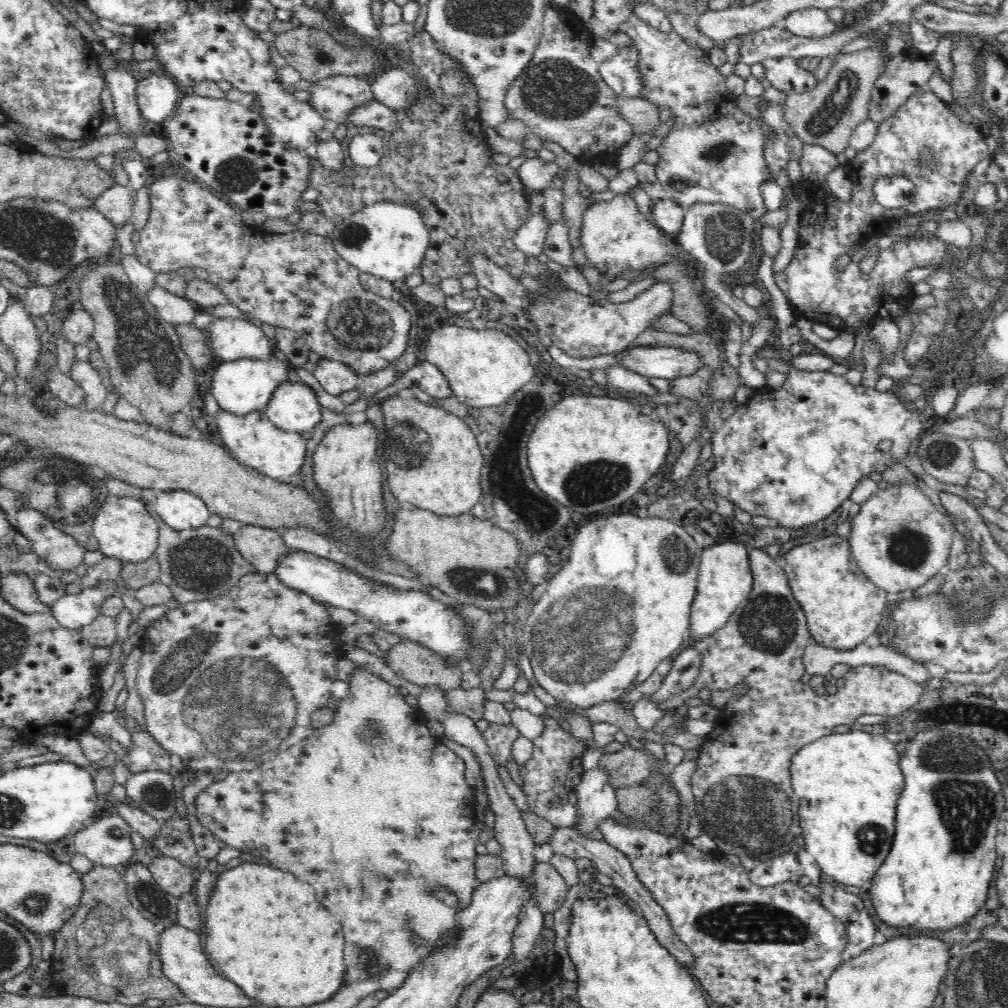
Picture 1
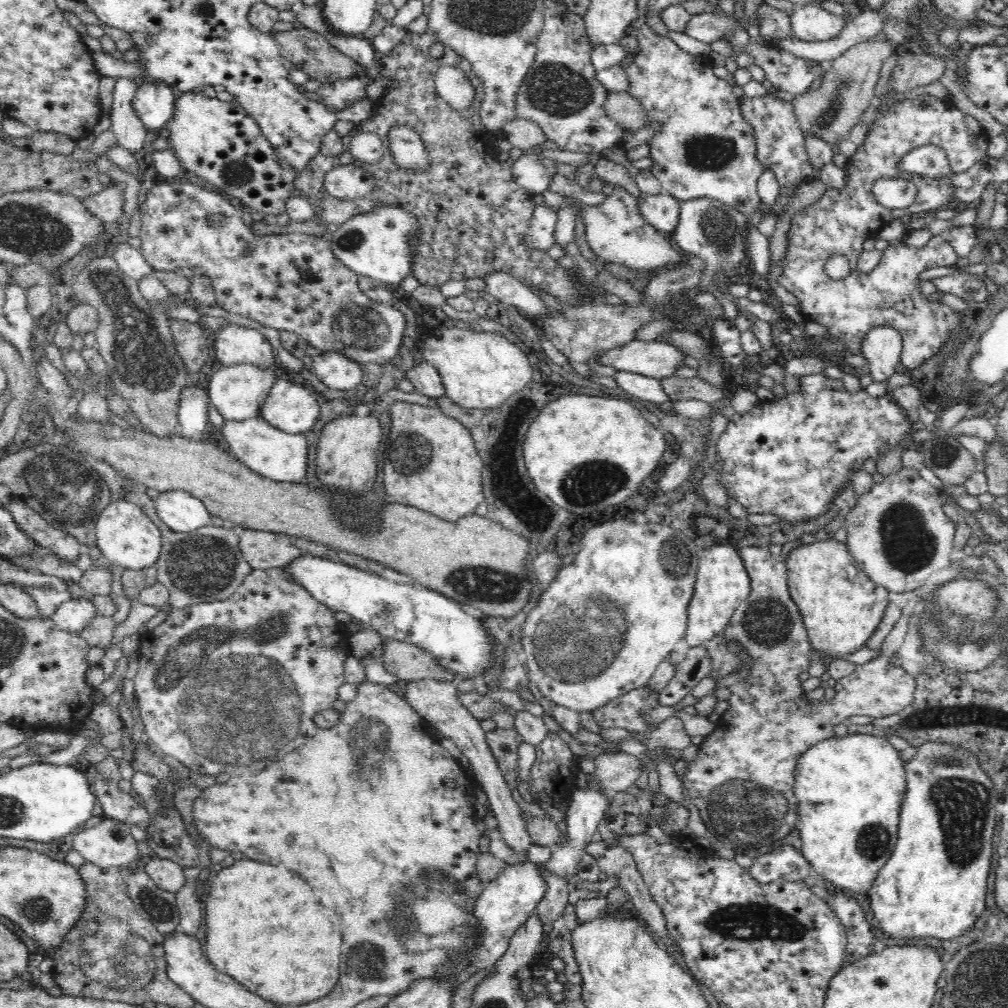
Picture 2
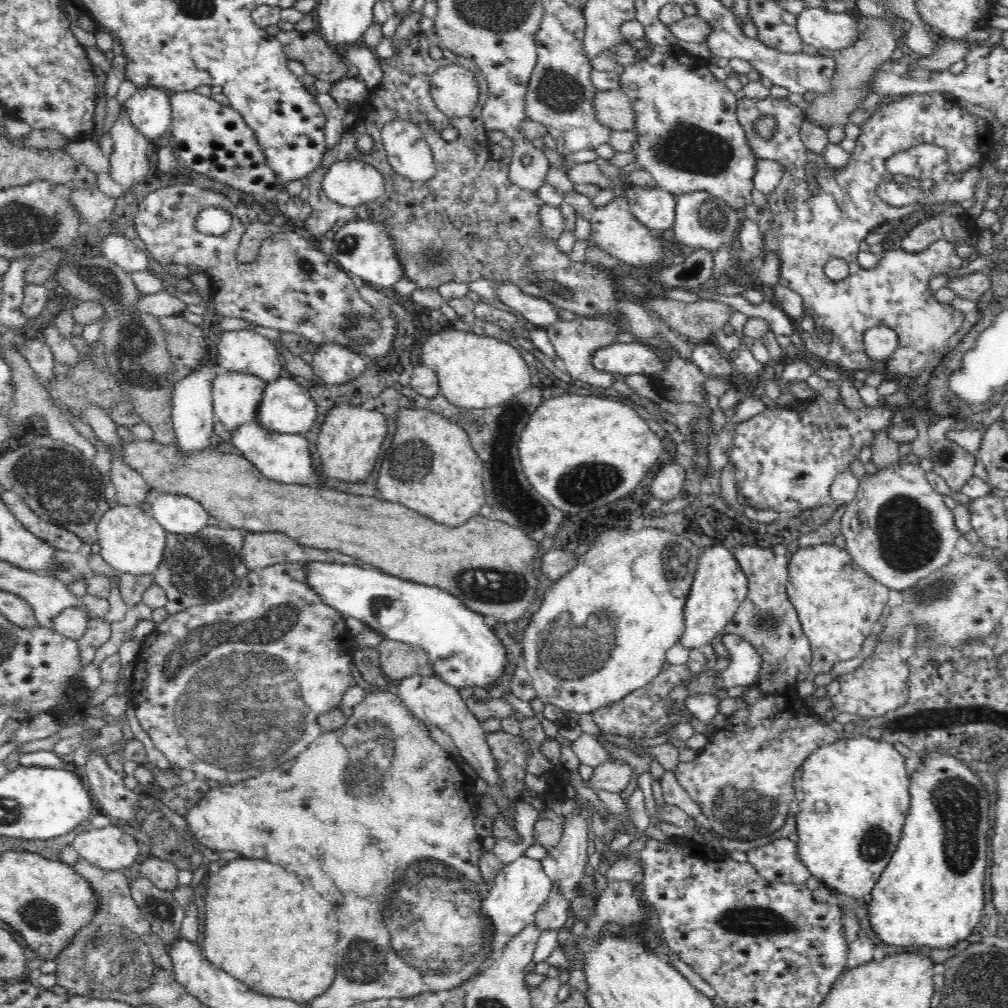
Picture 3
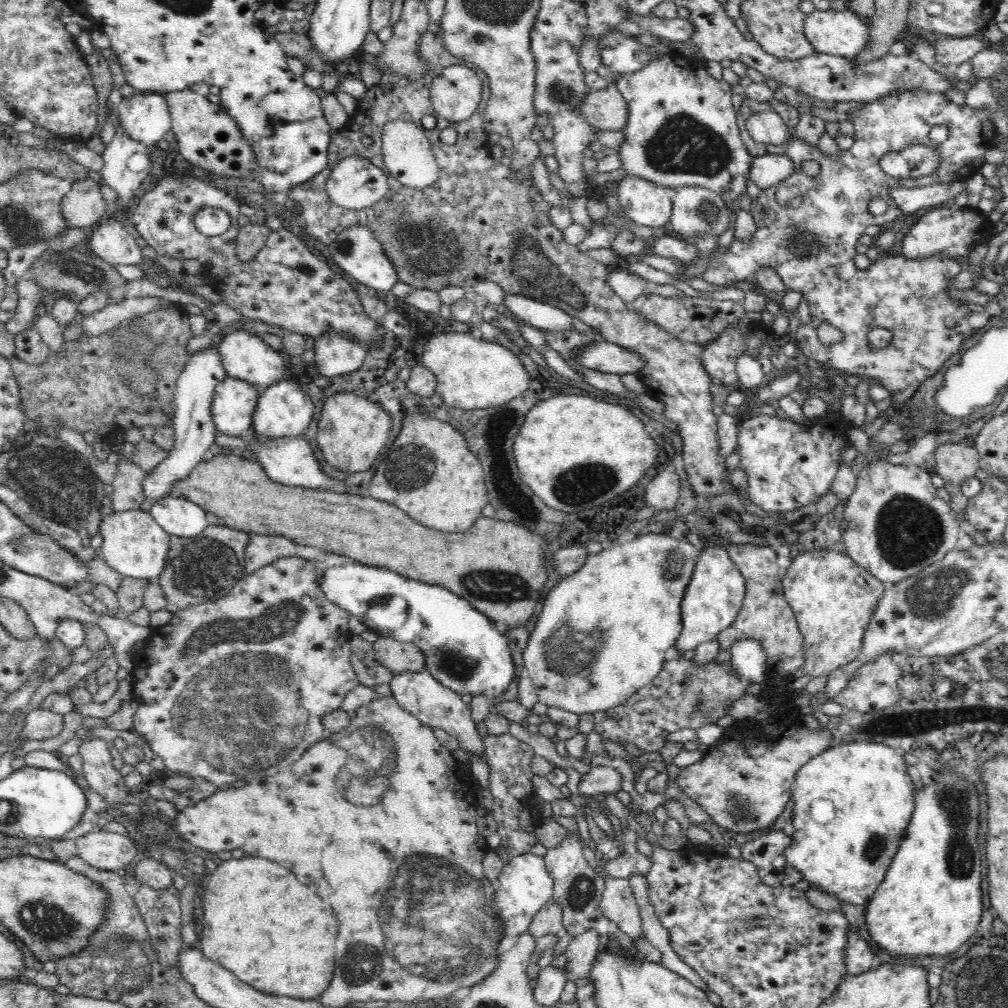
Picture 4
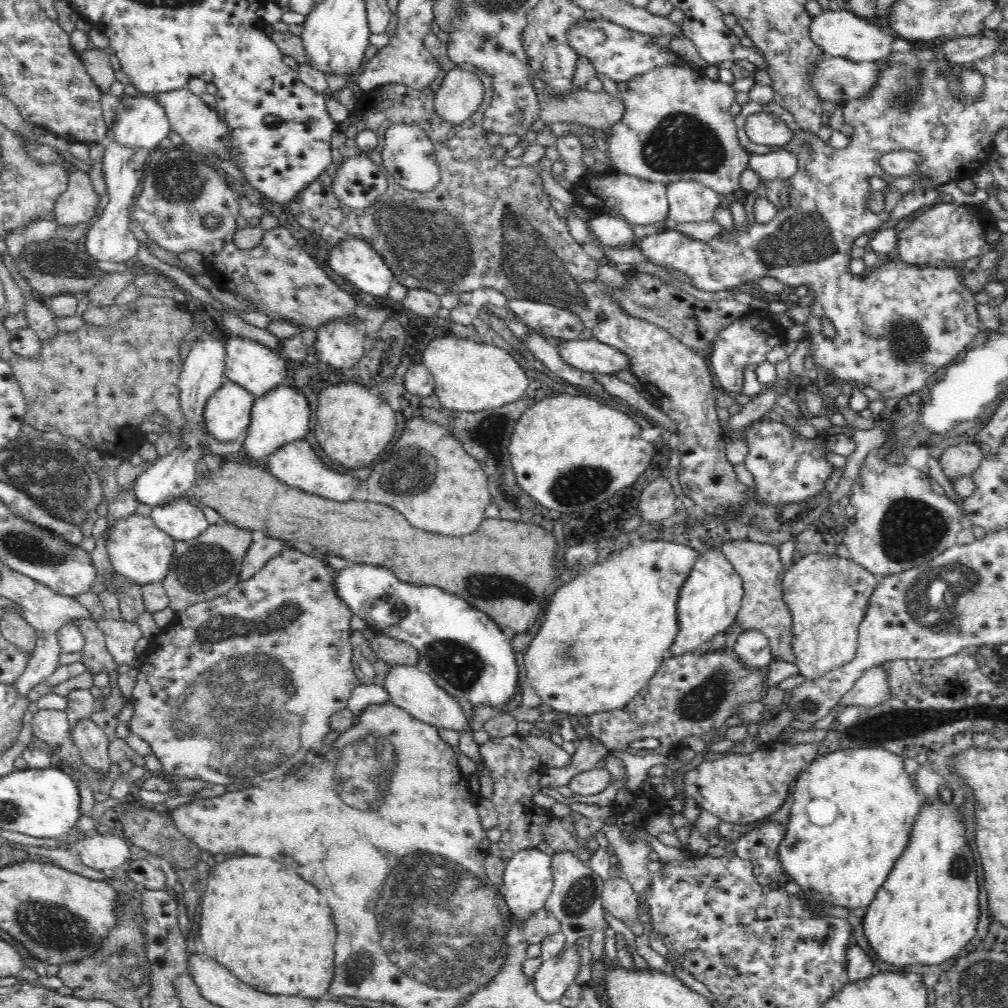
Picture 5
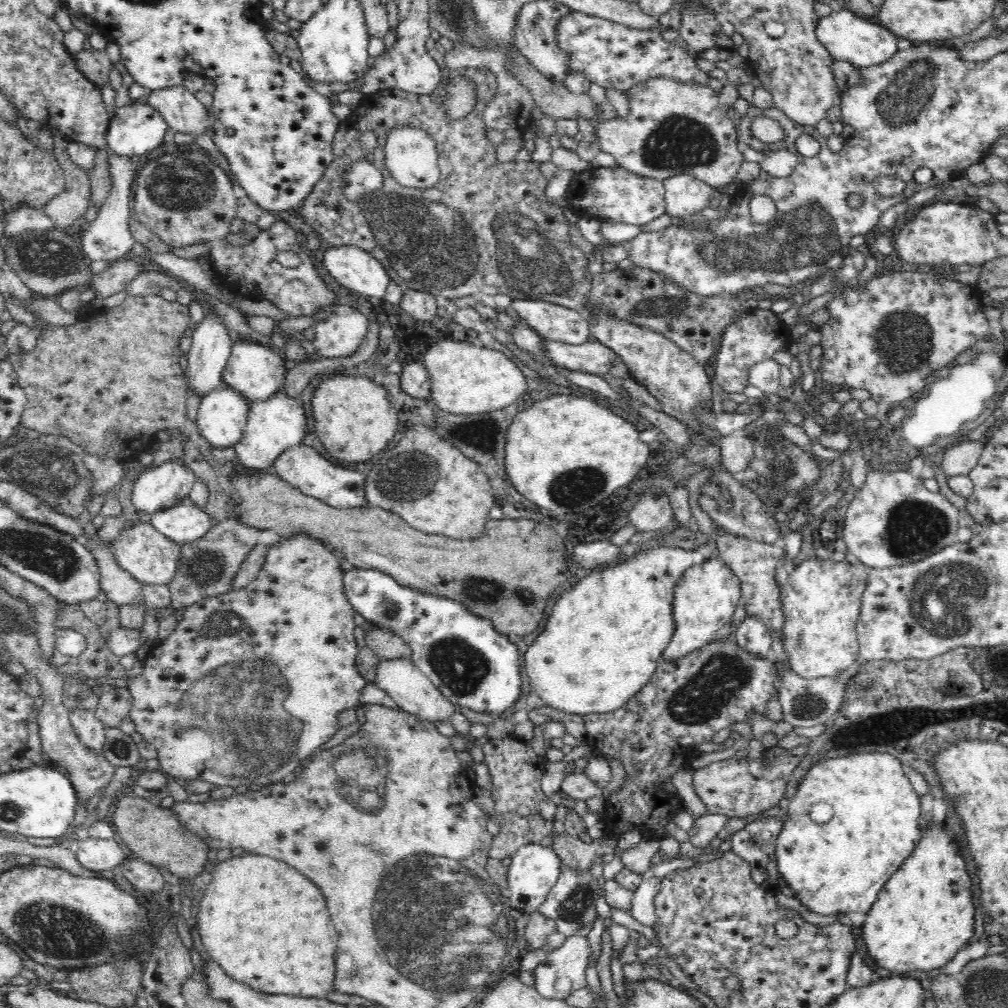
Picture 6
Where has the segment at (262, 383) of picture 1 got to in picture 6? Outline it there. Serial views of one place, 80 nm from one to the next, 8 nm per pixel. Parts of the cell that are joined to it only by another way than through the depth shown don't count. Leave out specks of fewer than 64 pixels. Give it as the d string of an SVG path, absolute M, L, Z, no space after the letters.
M224 386L205 394L197 410L197 427L213 448L232 448L244 434L249 404L235 390Z

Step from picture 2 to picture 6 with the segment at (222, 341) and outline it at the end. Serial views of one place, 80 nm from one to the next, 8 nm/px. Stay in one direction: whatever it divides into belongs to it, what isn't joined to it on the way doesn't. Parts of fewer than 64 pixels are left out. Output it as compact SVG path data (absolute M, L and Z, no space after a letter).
M236 341L232 344L230 358L222 374L222 380L225 386L239 392L251 407L254 402L268 400L270 396L281 391L289 366L286 359L272 352L264 344Z

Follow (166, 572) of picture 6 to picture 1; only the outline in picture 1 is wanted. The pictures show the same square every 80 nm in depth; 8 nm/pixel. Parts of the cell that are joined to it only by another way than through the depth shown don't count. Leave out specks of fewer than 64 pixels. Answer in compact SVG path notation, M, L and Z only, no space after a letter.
M109 494L106 502L97 510L93 520L93 533L104 556L117 558L123 564L146 562L150 556L154 556L160 537L159 524L141 500L113 494Z

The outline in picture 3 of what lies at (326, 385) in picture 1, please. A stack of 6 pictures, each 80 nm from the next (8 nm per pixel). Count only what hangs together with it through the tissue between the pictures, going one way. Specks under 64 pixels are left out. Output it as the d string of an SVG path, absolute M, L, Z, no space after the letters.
M329 342L318 345L311 362L314 375L330 385L353 381L366 370L366 356Z

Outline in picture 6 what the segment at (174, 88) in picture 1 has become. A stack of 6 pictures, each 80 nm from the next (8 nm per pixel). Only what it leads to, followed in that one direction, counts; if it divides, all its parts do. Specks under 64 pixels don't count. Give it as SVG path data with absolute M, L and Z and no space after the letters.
M132 101L131 104L116 109L106 131L107 148L118 156L149 155L151 150L164 150L164 136L169 126L162 115L148 103Z

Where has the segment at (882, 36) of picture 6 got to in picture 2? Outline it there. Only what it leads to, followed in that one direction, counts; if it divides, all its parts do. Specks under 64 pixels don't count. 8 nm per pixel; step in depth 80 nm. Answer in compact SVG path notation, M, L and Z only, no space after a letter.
M819 2L795 6L790 12L794 38L804 42L824 42L837 38L848 24L850 15L838 16Z

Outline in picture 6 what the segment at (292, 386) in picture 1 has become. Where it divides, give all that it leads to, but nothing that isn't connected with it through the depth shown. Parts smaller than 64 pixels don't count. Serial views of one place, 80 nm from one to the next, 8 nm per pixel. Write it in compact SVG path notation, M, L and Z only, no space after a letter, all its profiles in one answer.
M279 391L270 396L268 400L254 402L249 408L247 425L240 439L233 447L236 460L234 463L242 466L242 471L254 472L254 470L270 470L274 460L288 448L294 448L301 444L308 433L307 422L309 413L303 407L300 398L286 396Z

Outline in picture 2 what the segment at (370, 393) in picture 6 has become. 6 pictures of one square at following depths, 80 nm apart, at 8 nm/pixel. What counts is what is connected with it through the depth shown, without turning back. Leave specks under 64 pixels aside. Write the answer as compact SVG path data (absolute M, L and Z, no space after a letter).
M354 413L343 414L323 426L317 444L316 475L322 484L336 486L354 496L370 492L376 480L378 462L376 452L382 440L382 425L374 415L360 417Z

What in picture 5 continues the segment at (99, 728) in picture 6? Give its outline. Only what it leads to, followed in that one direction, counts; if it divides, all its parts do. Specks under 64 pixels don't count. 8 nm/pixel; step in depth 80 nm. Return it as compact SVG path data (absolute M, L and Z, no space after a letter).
M82 718L72 731L73 742L81 753L84 764L95 772L101 772L101 781L110 774L109 739L102 728L91 718Z

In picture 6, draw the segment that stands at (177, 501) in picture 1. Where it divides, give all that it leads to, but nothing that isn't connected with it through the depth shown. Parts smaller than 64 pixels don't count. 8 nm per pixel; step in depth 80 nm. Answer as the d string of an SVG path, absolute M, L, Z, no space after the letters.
M190 501L174 504L166 510L152 515L154 528L179 545L194 542L202 538L210 528L213 520L210 515Z

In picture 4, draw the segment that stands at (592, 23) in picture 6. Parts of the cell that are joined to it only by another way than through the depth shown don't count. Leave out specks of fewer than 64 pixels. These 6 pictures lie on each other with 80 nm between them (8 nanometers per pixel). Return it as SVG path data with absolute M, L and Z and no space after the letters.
M612 30L603 36L599 42L599 52L602 54L603 66L620 75L638 72L655 58L636 37L626 36L620 30Z

